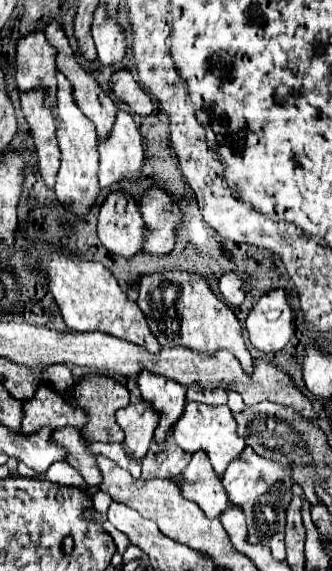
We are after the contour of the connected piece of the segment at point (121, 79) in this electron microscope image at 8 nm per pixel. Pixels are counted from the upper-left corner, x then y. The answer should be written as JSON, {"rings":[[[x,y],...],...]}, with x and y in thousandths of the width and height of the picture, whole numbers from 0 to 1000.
{"rings":[[[364,119],[340,126],[334,133],[334,158],[340,165],[389,182],[389,189],[425,203],[449,203],[461,196],[461,175],[455,168],[425,154],[425,147],[401,137],[401,130],[383,119]]]}

